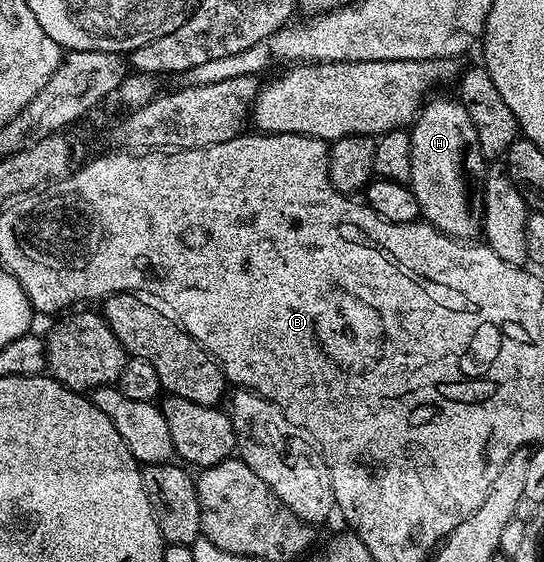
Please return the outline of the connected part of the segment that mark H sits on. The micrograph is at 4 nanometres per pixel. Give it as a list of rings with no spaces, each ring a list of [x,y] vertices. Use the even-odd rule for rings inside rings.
[[[454,97],[423,102],[409,137],[412,177],[408,186],[414,192],[421,218],[451,240],[477,240],[474,238],[482,235],[481,193],[487,164],[468,109]]]

